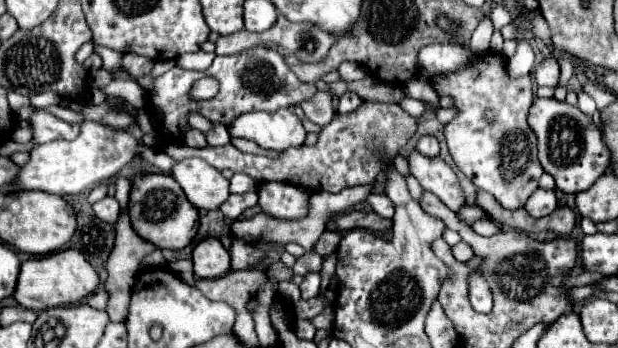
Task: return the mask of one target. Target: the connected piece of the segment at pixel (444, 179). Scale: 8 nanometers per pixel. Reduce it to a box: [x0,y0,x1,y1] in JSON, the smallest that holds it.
[410,151,466,211]

